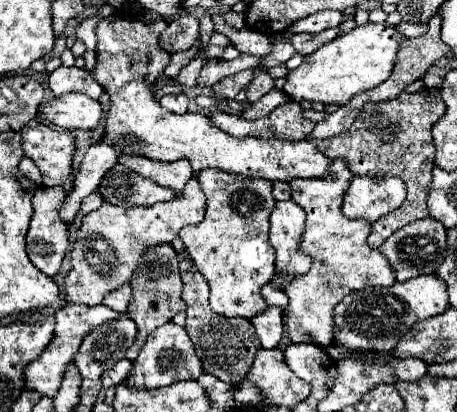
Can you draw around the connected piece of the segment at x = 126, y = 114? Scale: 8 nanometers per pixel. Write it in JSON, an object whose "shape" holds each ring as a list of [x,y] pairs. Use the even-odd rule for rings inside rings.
{"shape":[[[108,16],[100,20],[96,26],[96,36],[98,36],[98,46],[96,46],[96,66],[92,68],[92,78],[104,88],[104,92],[110,96],[110,110],[106,114],[106,126],[102,140],[108,142],[110,146],[118,148],[122,154],[138,154],[144,158],[160,160],[160,162],[176,162],[180,158],[188,158],[192,168],[196,172],[204,168],[218,168],[234,174],[244,174],[246,178],[266,178],[266,180],[292,180],[292,178],[318,178],[326,174],[330,158],[320,154],[316,146],[312,146],[306,140],[300,142],[282,142],[276,138],[264,140],[264,138],[232,138],[230,134],[224,134],[222,130],[216,130],[210,122],[208,116],[204,114],[172,114],[166,112],[156,96],[154,96],[154,82],[158,76],[164,72],[164,68],[170,64],[170,54],[160,50],[158,46],[158,36],[162,32],[162,20],[144,24],[138,18],[122,18],[122,16]]]}

